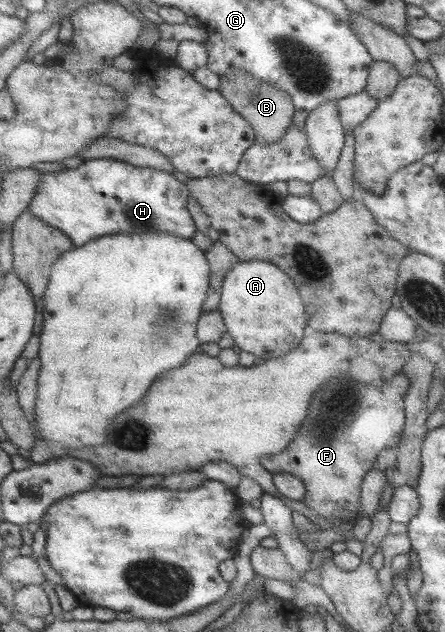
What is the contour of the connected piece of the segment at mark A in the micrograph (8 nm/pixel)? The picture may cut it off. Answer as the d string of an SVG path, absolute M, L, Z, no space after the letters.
M263 259L241 260L229 271L223 285L220 310L236 345L265 360L291 353L305 337L307 307L293 279Z

